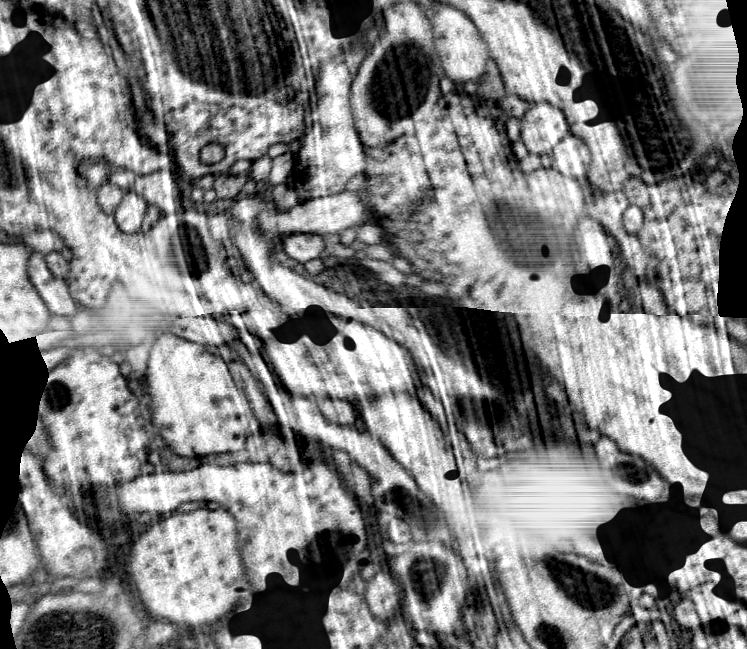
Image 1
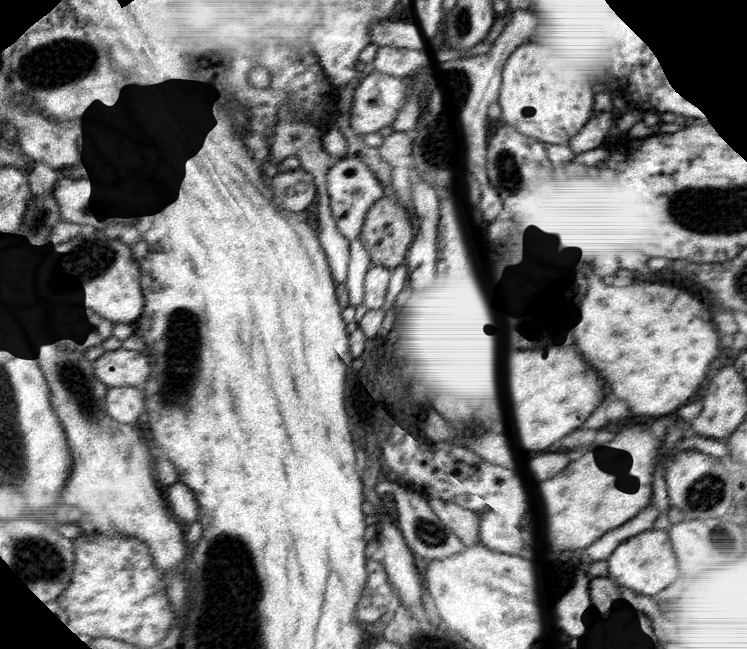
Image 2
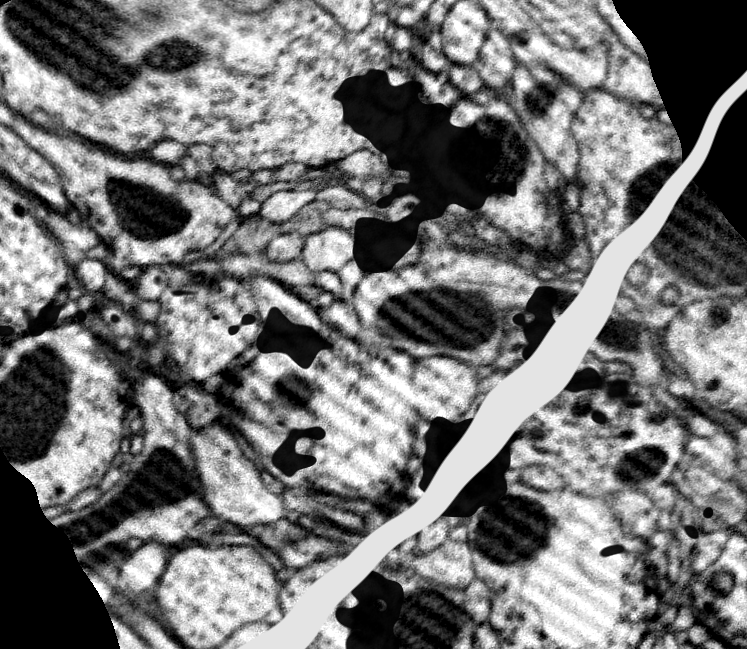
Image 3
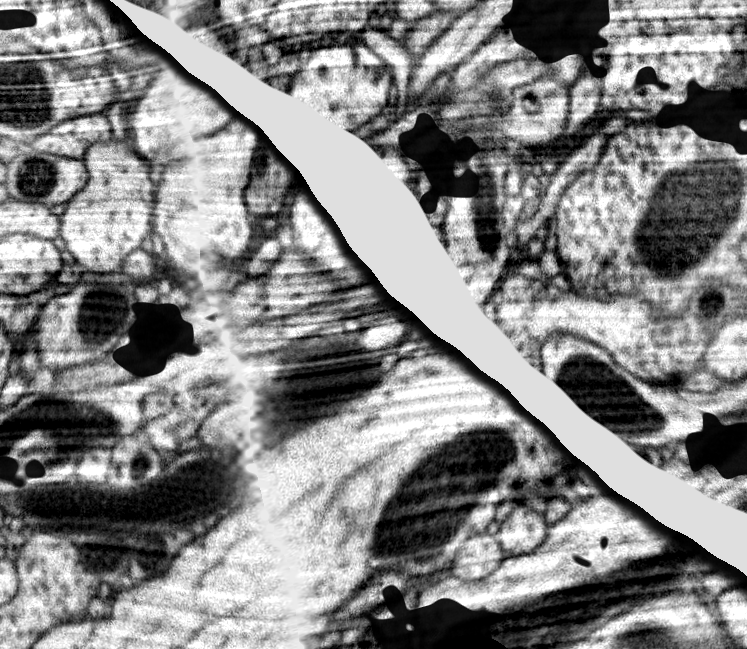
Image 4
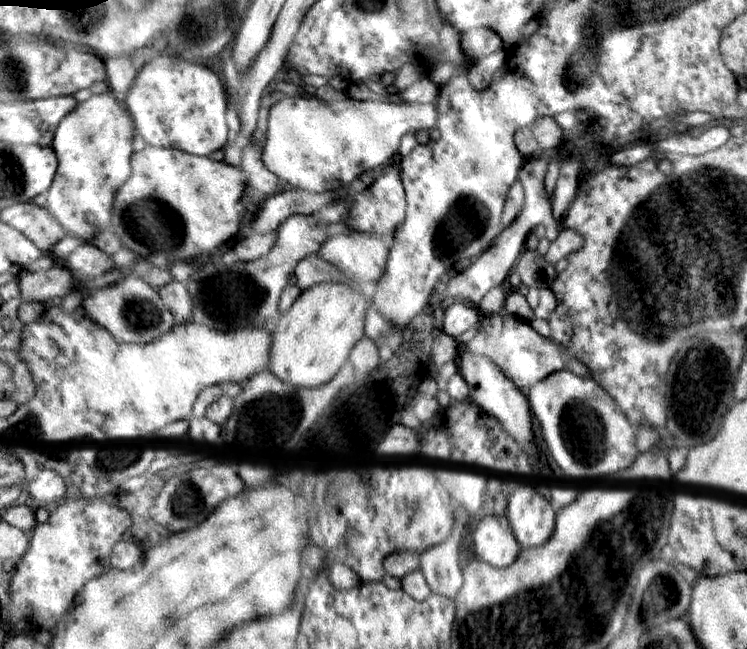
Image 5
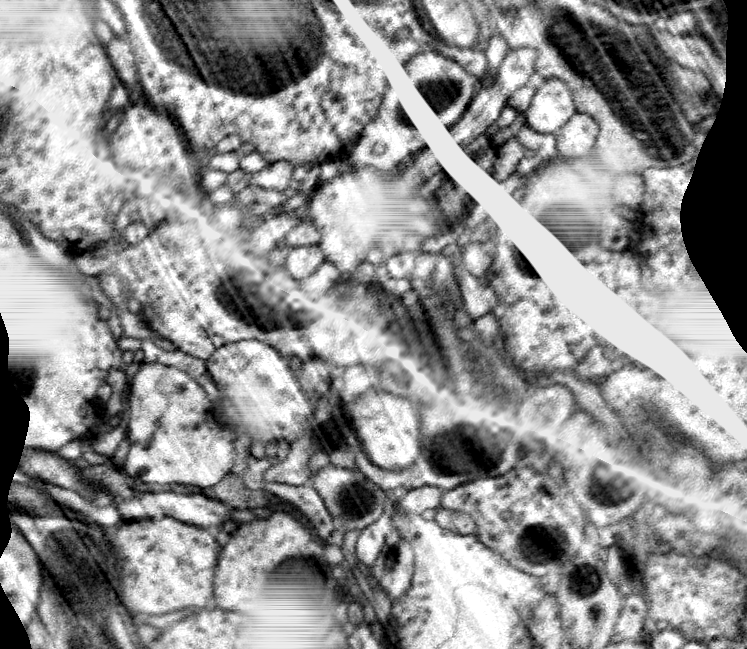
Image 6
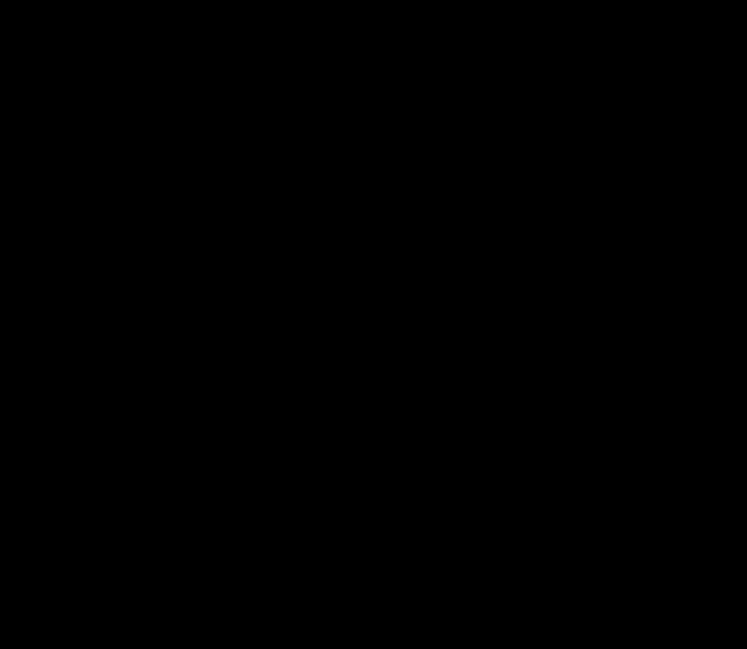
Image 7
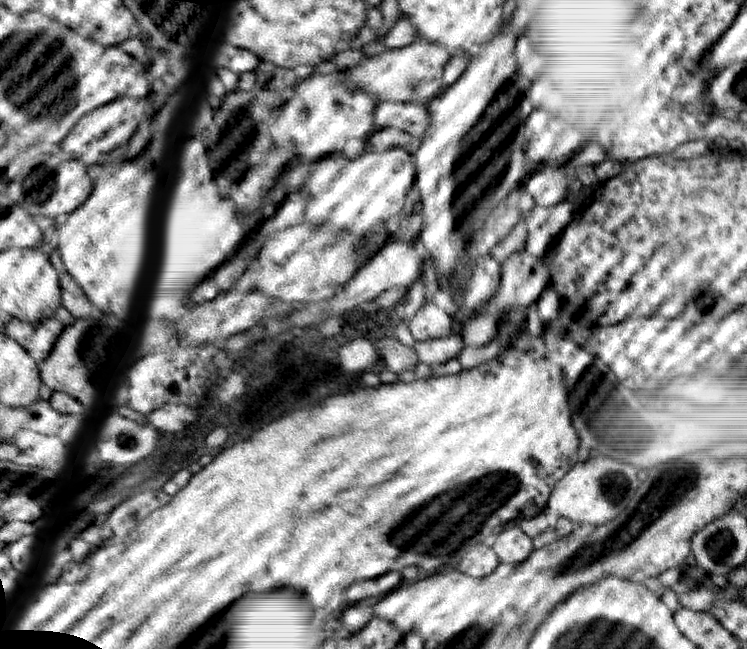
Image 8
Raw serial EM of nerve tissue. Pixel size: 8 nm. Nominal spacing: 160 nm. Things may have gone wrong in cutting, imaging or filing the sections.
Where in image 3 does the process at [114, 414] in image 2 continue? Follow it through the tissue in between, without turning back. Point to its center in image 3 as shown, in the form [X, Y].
[495, 63]

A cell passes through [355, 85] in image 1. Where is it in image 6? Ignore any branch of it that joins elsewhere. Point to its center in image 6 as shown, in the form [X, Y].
[433, 93]

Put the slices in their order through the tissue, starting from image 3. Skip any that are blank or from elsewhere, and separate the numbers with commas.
3, 6, 5, 1, 4, 8, 2

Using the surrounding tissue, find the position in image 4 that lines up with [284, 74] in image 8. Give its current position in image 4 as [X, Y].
[304, 58]

